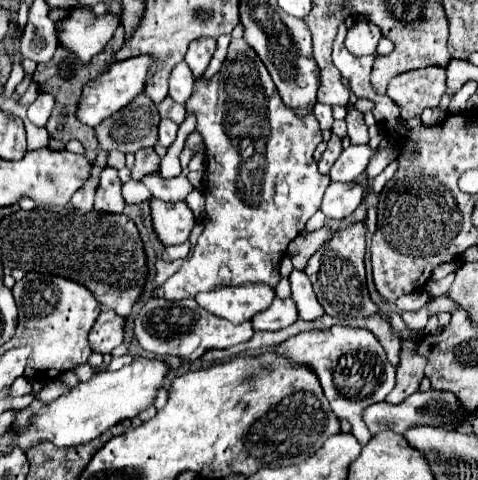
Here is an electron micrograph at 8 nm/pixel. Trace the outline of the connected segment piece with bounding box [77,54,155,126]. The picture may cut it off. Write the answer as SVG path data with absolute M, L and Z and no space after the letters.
M149 54L133 56L133 58L127 58L127 60L115 62L113 68L109 68L109 72L105 72L105 76L99 76L97 80L91 80L83 88L77 118L87 126L95 126L95 124L101 124L105 118L109 118L111 114L125 108L127 104L131 104L139 94L143 94L145 80L147 80L149 70L151 70L153 64L155 64L155 58L149 56Z

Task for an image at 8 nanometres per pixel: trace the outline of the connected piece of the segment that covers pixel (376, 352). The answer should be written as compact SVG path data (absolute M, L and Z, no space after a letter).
M333 326L323 330L301 332L285 344L279 346L279 352L285 352L293 362L309 364L323 386L323 392L339 418L349 420L353 428L353 436L367 444L371 432L363 422L363 410L375 402L383 402L385 396L395 386L395 366L389 362L385 348L377 340L377 336L365 328L349 328L349 326Z

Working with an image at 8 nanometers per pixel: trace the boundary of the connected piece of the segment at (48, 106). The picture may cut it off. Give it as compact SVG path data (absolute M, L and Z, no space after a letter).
M41 92L41 94L37 96L37 100L35 100L35 102L29 106L29 110L27 110L29 122L33 122L35 126L45 126L47 120L49 120L49 114L51 114L51 110L53 110L53 104L55 104L55 98L53 98L51 94Z

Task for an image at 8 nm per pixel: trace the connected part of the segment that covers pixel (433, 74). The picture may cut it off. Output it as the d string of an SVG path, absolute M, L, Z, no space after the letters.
M427 66L419 70L409 70L405 74L395 76L389 82L391 98L401 108L401 118L411 120L421 116L427 108L437 108L441 94L447 90L445 84L445 68L443 66Z

